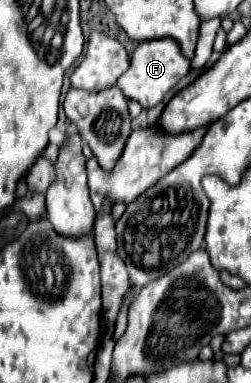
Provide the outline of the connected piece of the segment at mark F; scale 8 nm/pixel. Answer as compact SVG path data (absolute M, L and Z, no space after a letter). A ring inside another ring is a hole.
M154 39L154 41L142 41L134 53L130 55L130 69L118 79L118 87L128 99L136 99L142 107L152 107L158 101L164 99L166 93L174 89L174 85L186 77L192 69L192 59L188 59L176 39Z

